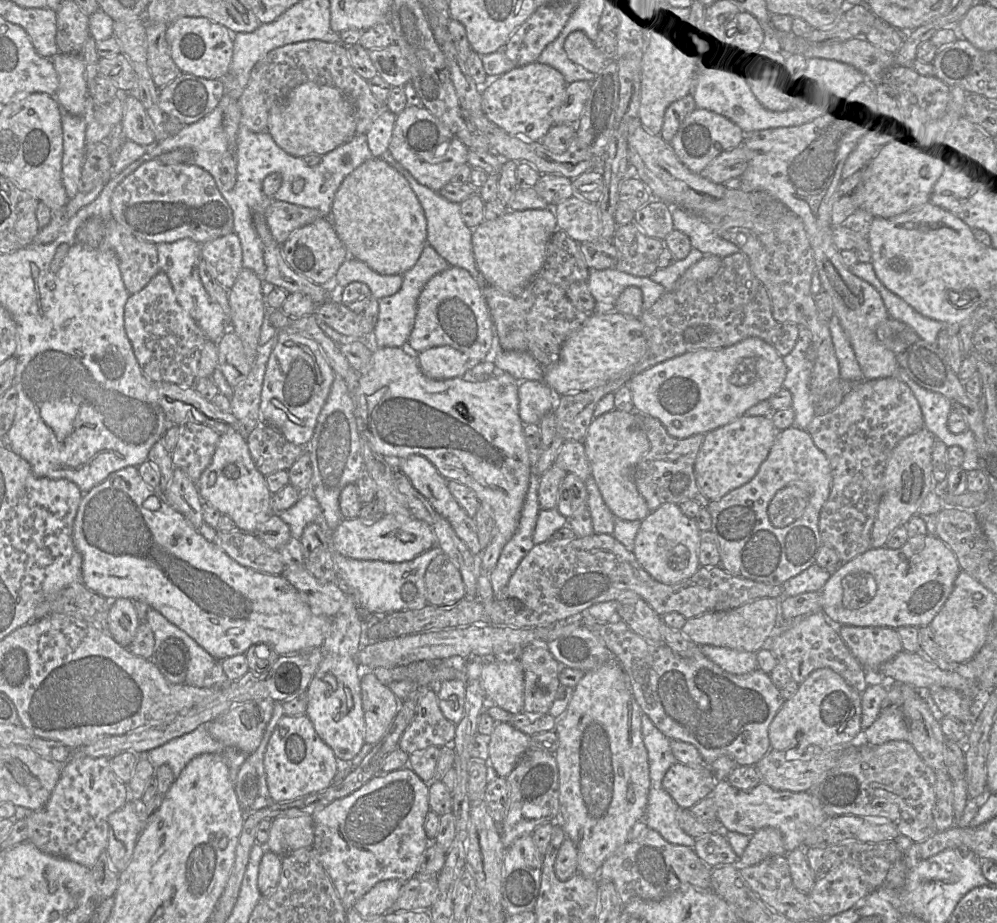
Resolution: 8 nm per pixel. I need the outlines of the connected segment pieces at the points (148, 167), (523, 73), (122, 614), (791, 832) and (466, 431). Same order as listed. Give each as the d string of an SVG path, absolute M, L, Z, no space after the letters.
M145 161L115 188L110 209L112 218L134 236L156 245L184 238L203 244L234 232L232 210L213 177L193 164Z
M531 62L516 66L499 77L488 77L488 83L481 88L481 106L484 115L506 133L532 141L541 141L554 125L555 109L561 103L567 83L563 75L552 66Z
M120 598L111 601L108 616L109 635L118 644L128 648L139 625L140 620L132 600Z
M726 779L718 780L708 796L713 799L716 805L717 819L726 828L726 830L751 837L756 831L763 827L775 828L782 835L786 853L794 849L801 848L806 835L827 818L819 800L809 792L775 790L762 781L753 789L743 791L733 787Z
M380 347L374 348L371 360L367 365L367 372L359 377L359 386L356 391L355 418L358 426L358 432L361 437L366 438L374 450L387 459L399 461L410 455L421 455L427 458L446 480L458 481L471 488L477 495L479 501L488 506L494 519L494 528L492 539L479 556L480 567L483 572L490 573L496 566L501 551L505 544L511 539L518 528L521 517L521 510L525 501L529 486L529 478L532 472L532 466L529 461L527 445L523 433L524 423L519 416L519 381L507 372L498 372L482 381L470 380L468 375L455 377L445 380L435 380L425 376L417 361L417 356L408 354L402 347Z

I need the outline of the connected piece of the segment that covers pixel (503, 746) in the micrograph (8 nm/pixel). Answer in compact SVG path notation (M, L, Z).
M508 722L496 723L489 735L488 762L499 777L507 777L530 748L530 736Z

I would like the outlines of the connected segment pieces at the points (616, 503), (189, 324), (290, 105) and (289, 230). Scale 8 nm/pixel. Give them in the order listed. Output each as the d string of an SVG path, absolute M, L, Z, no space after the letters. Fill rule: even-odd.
M613 410L594 417L583 439L586 456L605 504L616 518L642 521L650 510L638 491L633 470L640 458L649 450L650 443L645 432L637 425L633 412Z
M159 271L142 290L129 296L124 308L124 327L139 366L148 379L152 382L174 383L182 388L194 387L207 338L178 303L169 277L164 272Z
M304 83L272 106L269 112L267 132L276 145L287 154L303 158L307 155L323 156L349 142L356 135L357 112L354 104L340 90L333 86Z
M271 200L264 212L264 218L274 239L282 245L298 228L327 217L317 209Z

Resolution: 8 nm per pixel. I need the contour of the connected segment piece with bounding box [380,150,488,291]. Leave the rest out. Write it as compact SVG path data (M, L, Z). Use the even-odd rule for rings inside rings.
M388 150L384 152L380 158L394 167L407 179L419 203L421 204L427 222L427 245L431 246L448 262L450 266L460 267L467 270L482 291L488 283L477 269L472 251L473 230L469 229L465 225L460 213L460 204L452 203L441 196L440 193L420 184L400 163L393 158L392 154Z

